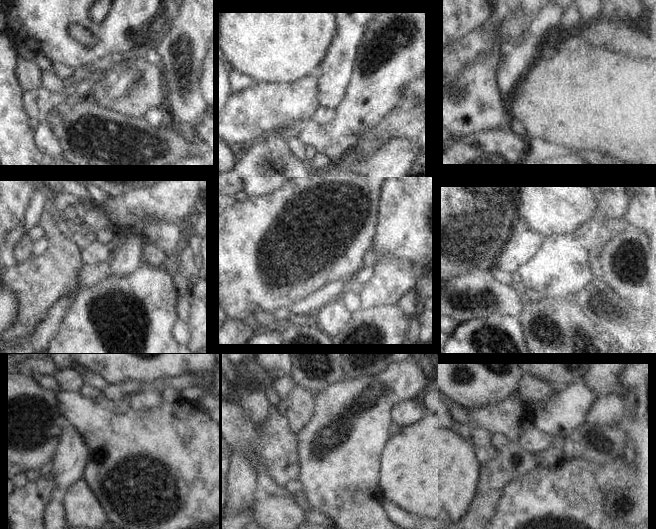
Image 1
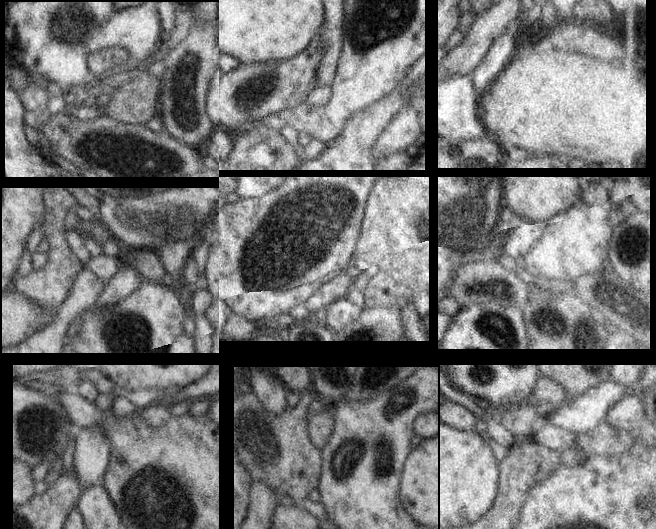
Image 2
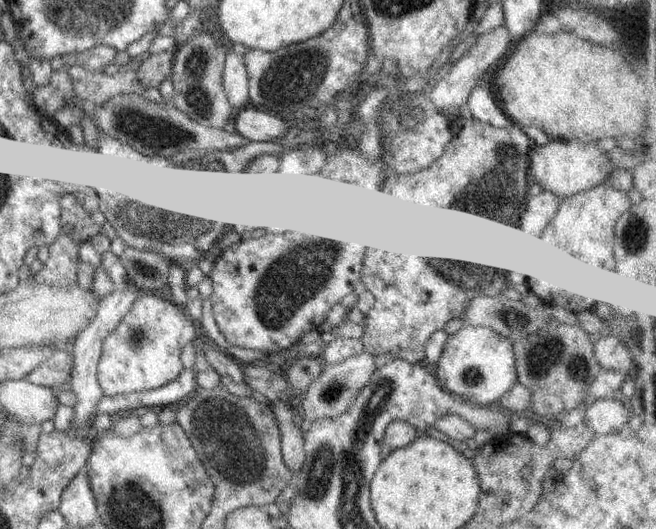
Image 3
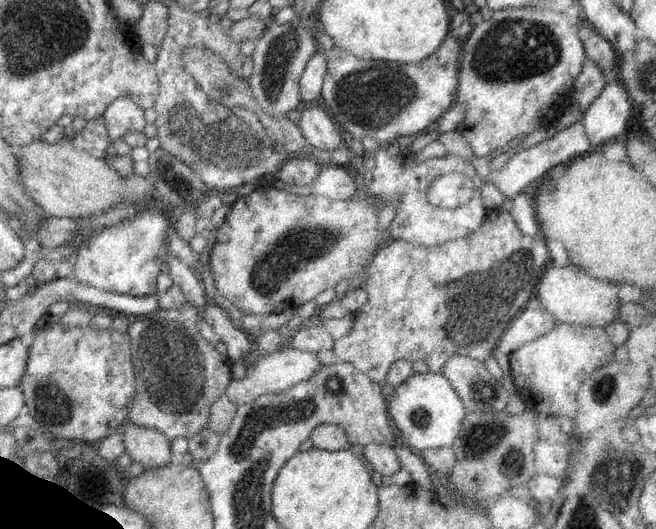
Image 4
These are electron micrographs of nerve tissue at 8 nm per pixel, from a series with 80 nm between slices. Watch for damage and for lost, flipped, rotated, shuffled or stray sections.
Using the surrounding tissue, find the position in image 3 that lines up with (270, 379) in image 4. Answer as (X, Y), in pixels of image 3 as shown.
(322, 408)

